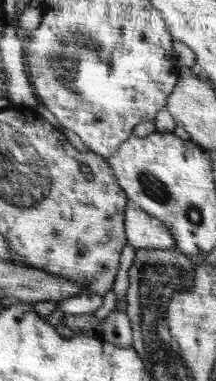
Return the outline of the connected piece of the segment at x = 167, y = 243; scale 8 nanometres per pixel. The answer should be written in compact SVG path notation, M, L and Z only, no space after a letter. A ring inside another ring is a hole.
M129 200L124 211L127 244L135 249L177 249L168 226Z

